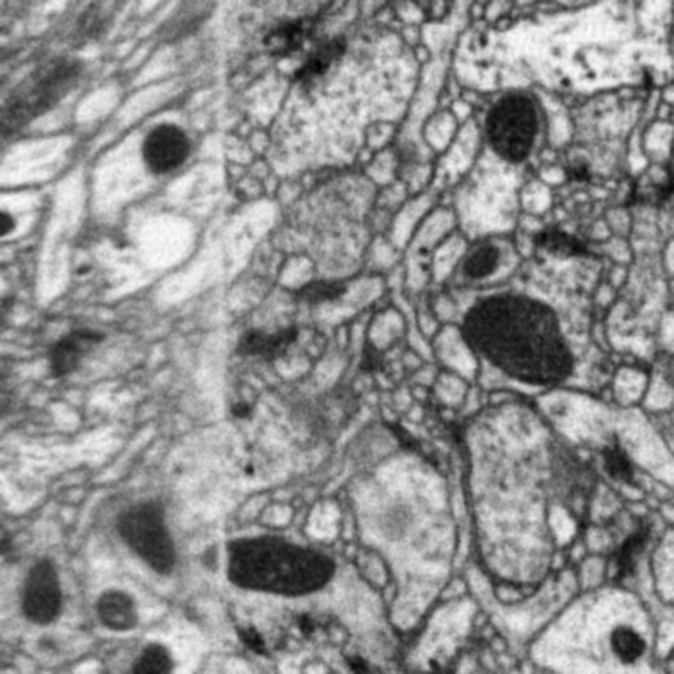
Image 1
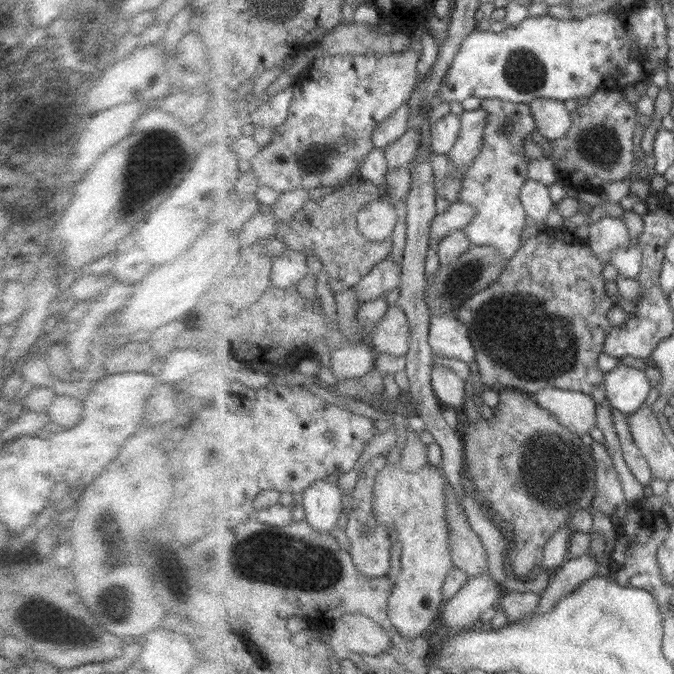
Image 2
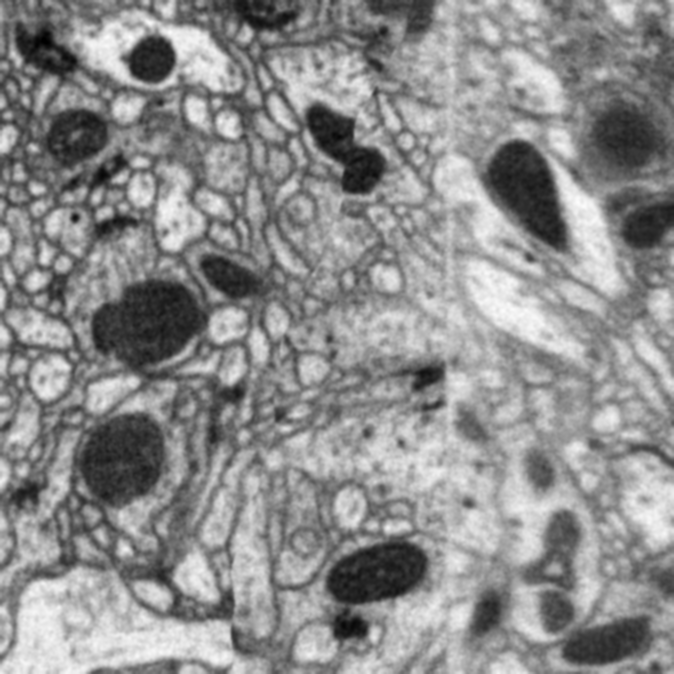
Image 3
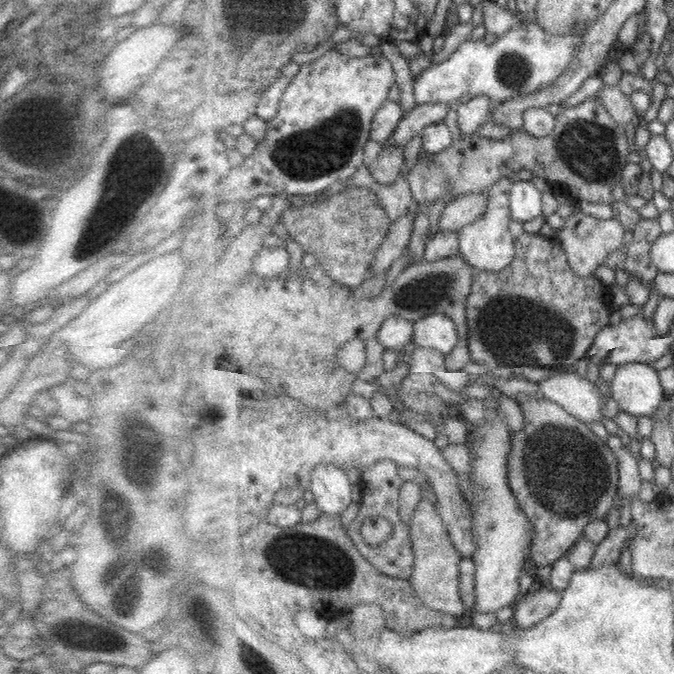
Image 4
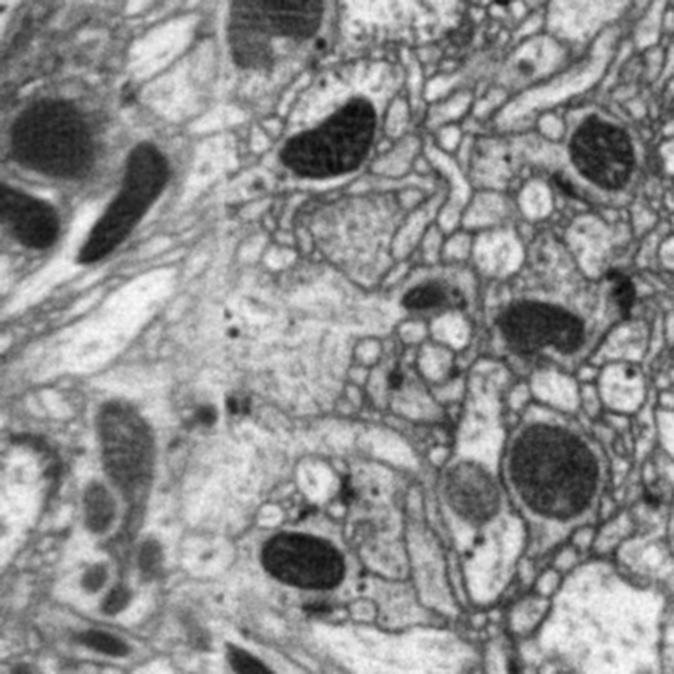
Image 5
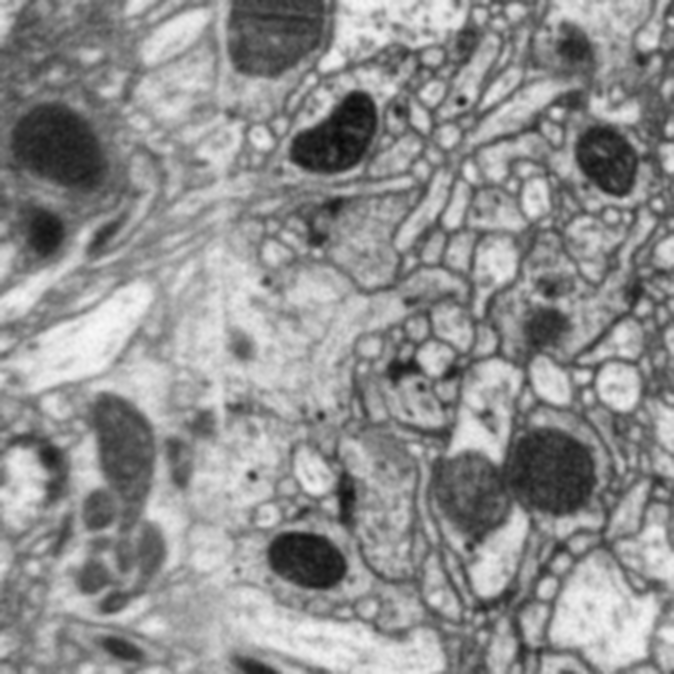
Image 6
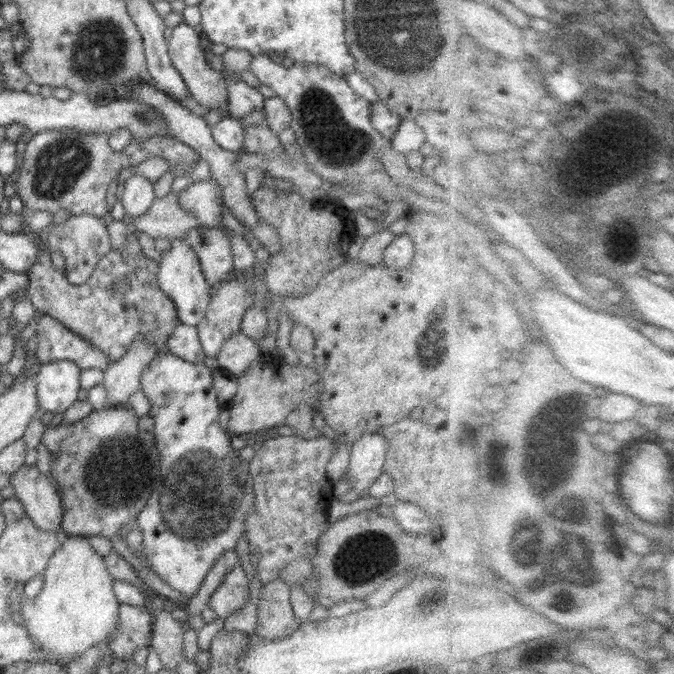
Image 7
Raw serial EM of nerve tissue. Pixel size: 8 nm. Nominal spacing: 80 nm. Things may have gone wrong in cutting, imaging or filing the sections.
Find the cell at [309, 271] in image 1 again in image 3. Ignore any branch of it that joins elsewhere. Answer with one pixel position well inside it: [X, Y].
[384, 277]

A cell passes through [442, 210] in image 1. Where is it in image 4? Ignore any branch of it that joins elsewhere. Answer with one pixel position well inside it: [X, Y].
[467, 209]

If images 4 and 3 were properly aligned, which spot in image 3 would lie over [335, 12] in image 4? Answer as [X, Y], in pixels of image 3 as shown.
[329, 1]

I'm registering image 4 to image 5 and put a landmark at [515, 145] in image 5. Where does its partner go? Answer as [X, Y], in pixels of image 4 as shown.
[503, 145]

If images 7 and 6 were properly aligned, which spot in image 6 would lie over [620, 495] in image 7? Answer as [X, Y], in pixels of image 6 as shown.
[53, 495]

